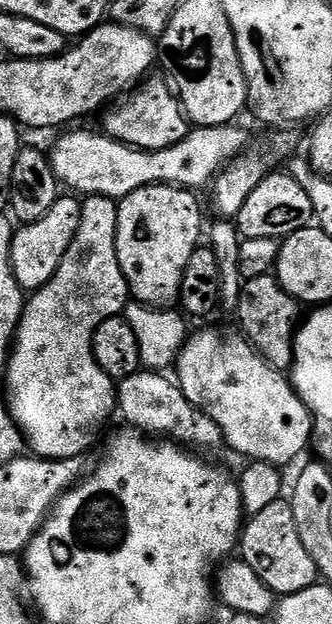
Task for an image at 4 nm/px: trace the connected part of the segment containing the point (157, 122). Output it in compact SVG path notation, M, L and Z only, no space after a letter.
M145 80L129 101L119 102L121 105L117 109L109 108L103 114L105 117L102 126L103 132L114 140L121 141L123 145L130 145L133 149L146 149L150 153L166 147L174 147L182 139L186 139L186 135L190 132L190 122L184 116L180 100L169 91L163 80L152 80Z

